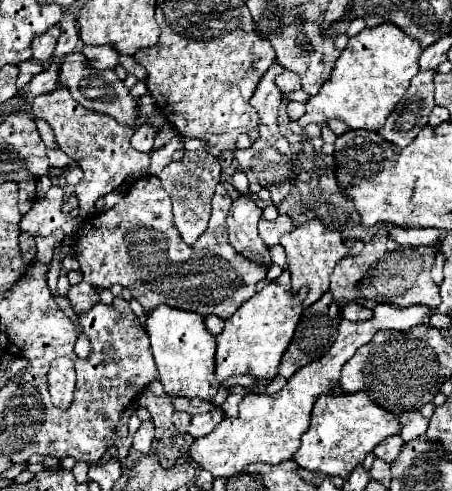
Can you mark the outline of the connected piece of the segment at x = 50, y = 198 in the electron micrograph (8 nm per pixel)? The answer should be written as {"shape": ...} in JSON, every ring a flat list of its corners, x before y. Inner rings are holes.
{"shape":[[52,186,42,200,36,200,34,206,22,218,22,232,32,236,48,236,56,228,72,234,80,228,80,218,72,218,62,212,64,190,60,186]]}

